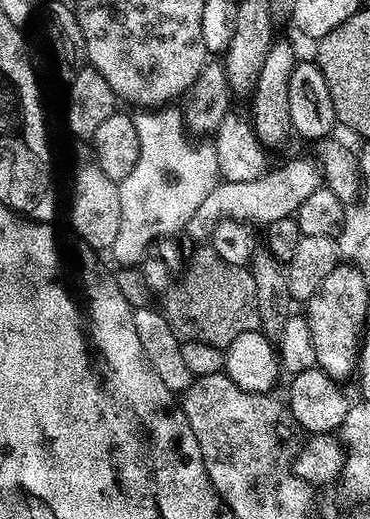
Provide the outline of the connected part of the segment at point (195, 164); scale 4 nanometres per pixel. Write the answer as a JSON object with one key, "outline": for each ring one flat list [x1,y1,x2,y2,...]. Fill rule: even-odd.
{"outline":[[166,105,156,109,141,109,133,115,135,130,139,132,139,161,135,161,135,169,131,169,131,173,127,173,127,177,123,177,123,181,117,184,121,221,119,237,115,237,111,254,118,259,118,264,140,264,158,239,176,236,176,231,184,232,191,213,195,213,195,209,203,205,207,193,217,188,219,176,212,142,191,141,191,136,185,129,185,116,175,108,176,106]]}

